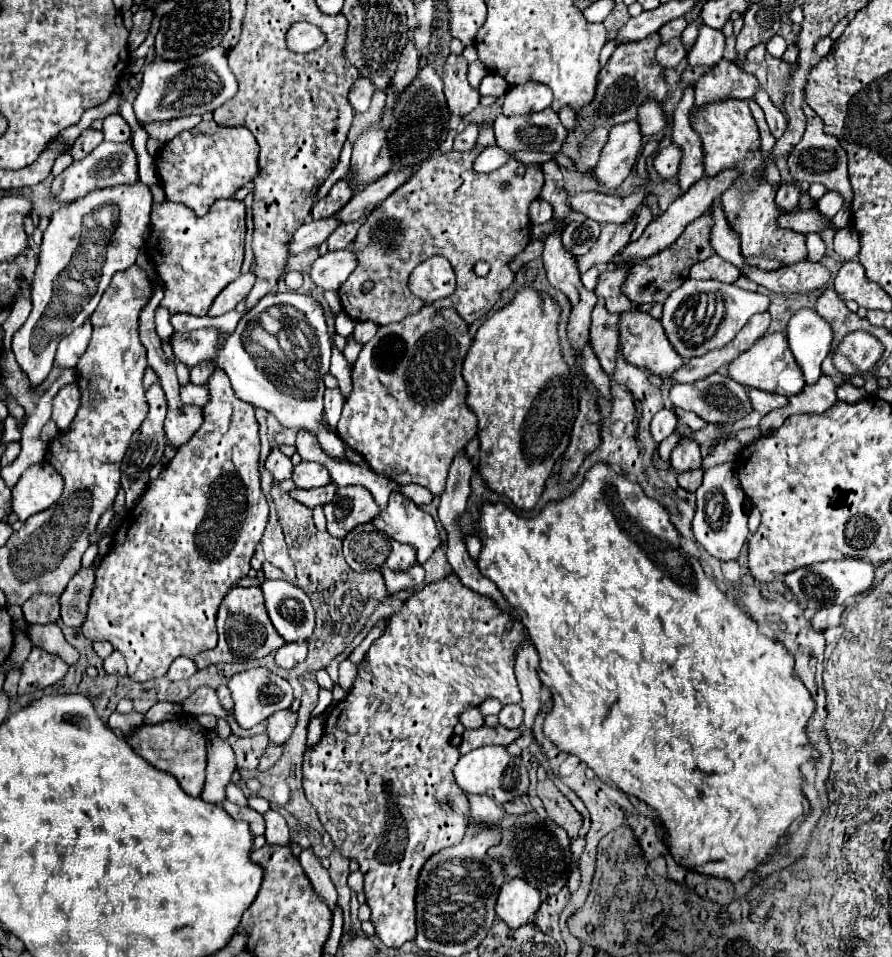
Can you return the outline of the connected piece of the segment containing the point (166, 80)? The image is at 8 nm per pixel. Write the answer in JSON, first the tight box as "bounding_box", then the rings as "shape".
{"bounding_box":[134,46,238,122],"shape":[[[216,46],[188,60],[154,60],[146,64],[142,84],[134,100],[136,118],[140,122],[152,122],[214,112],[238,90],[236,78],[226,62],[226,54],[226,48]]]}

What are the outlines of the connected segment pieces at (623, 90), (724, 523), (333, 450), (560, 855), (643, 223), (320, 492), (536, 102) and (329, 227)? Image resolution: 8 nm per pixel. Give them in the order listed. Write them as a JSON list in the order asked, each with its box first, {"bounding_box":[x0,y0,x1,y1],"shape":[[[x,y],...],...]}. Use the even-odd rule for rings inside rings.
[{"bounding_box":[562,34,668,174],"shape":[[[658,34],[638,40],[636,44],[620,44],[610,56],[608,64],[600,70],[596,98],[588,108],[576,114],[578,124],[572,132],[568,132],[568,140],[562,146],[562,154],[576,162],[580,174],[592,172],[612,126],[628,120],[636,120],[638,108],[646,100],[658,100],[658,102],[666,100],[668,84],[664,78],[664,68],[660,68],[660,64],[656,64],[656,58],[654,58],[658,46],[660,46]]]},{"bounding_box":[692,462,748,562],"shape":[[[724,462],[704,470],[702,486],[696,492],[696,516],[692,522],[692,530],[694,538],[704,546],[704,550],[722,562],[736,560],[748,536],[748,518],[742,510],[742,502],[744,490],[740,488],[740,480],[736,480],[732,462]]]},{"bounding_box":[170,292,348,460],"shape":[[[296,292],[264,296],[256,304],[256,308],[248,310],[240,318],[236,330],[230,336],[226,336],[224,342],[220,342],[218,328],[200,328],[188,334],[172,334],[170,342],[172,342],[172,350],[176,352],[176,362],[188,368],[198,366],[200,362],[212,362],[218,370],[226,372],[240,400],[252,404],[254,408],[262,408],[274,414],[284,428],[312,432],[318,438],[318,444],[324,450],[324,454],[330,456],[332,460],[348,460],[344,442],[336,436],[336,432],[330,428],[330,424],[324,418],[322,378],[328,374],[332,342],[326,330],[322,306],[312,296],[304,296]],[[262,312],[268,312],[278,322],[282,322],[284,332],[290,342],[290,352],[286,358],[280,358],[280,354],[258,356],[258,348],[256,350],[252,348],[250,334],[254,326],[258,326]]]},{"bounding_box":[488,810,572,898],"shape":[[[534,810],[522,816],[506,818],[502,844],[492,848],[488,854],[504,862],[506,878],[528,880],[528,884],[540,890],[542,898],[560,892],[560,888],[568,884],[568,878],[572,874],[572,852],[566,832],[552,820],[542,820]]]},{"bounding_box":[630,206,654,240],"shape":[[[644,206],[640,212],[638,212],[638,224],[636,224],[636,228],[634,228],[634,232],[632,232],[632,238],[630,240],[638,240],[640,238],[640,234],[644,232],[644,228],[650,224],[650,220],[652,220],[654,216],[652,216],[652,210],[648,208],[648,206]]]},{"bounding_box":[290,484,336,508],"shape":[[[328,484],[324,488],[312,488],[312,490],[292,490],[290,496],[298,502],[302,502],[308,508],[316,508],[316,506],[324,506],[328,502],[332,502],[332,498],[336,496],[336,484]]]},{"bounding_box":[502,82,552,116],"shape":[[[528,82],[522,86],[512,86],[506,92],[502,112],[506,116],[524,116],[542,112],[552,104],[552,90],[538,82]]]},{"bounding_box":[288,218,338,254],"shape":[[[326,218],[326,220],[308,220],[304,222],[294,234],[292,240],[288,244],[290,254],[300,254],[304,250],[310,250],[318,244],[322,244],[330,232],[338,226],[338,222],[334,218]]]}]

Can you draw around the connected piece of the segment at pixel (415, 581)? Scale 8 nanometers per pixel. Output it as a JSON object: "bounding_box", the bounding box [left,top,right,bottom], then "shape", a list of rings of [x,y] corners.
{"bounding_box":[380,564,424,594],"shape":[[[418,564],[412,566],[410,570],[406,570],[406,572],[394,572],[394,570],[388,570],[388,568],[382,568],[380,572],[384,576],[388,594],[396,594],[396,592],[402,592],[402,590],[416,590],[416,588],[422,586],[422,580],[424,580],[424,570]]]}

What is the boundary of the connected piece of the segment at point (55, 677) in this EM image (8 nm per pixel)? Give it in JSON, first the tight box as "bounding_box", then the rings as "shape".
{"bounding_box":[18,648,68,694],"shape":[[[32,648],[26,664],[22,666],[20,686],[18,694],[34,694],[38,690],[44,690],[48,686],[54,686],[68,674],[68,664],[50,652],[44,652],[42,648]]]}

